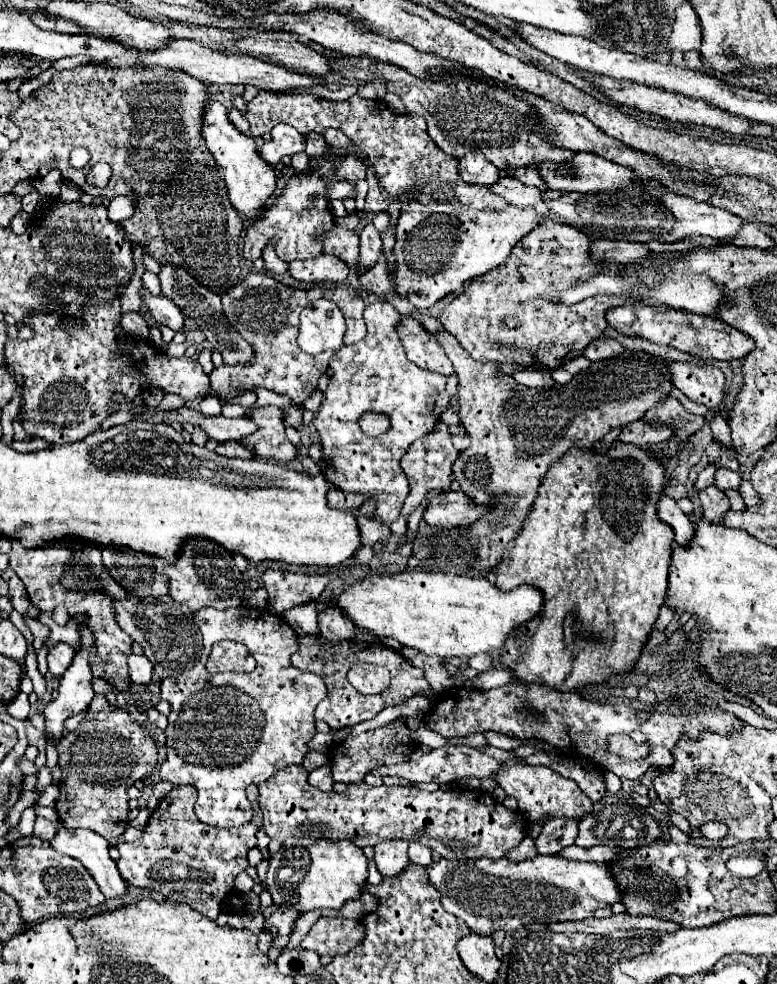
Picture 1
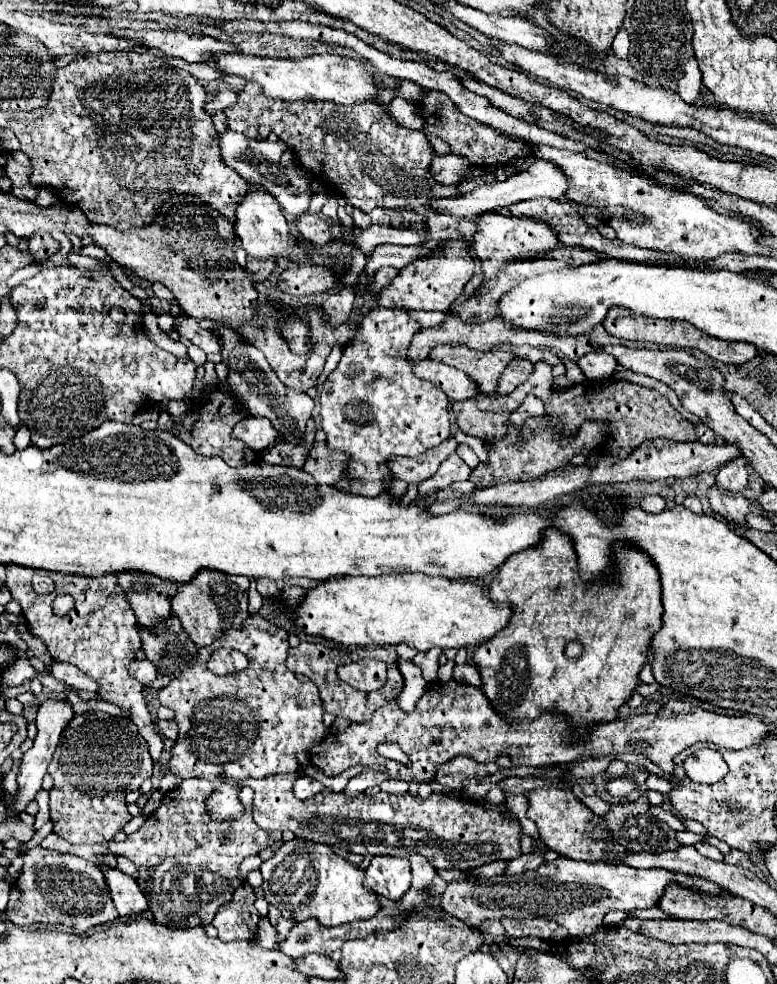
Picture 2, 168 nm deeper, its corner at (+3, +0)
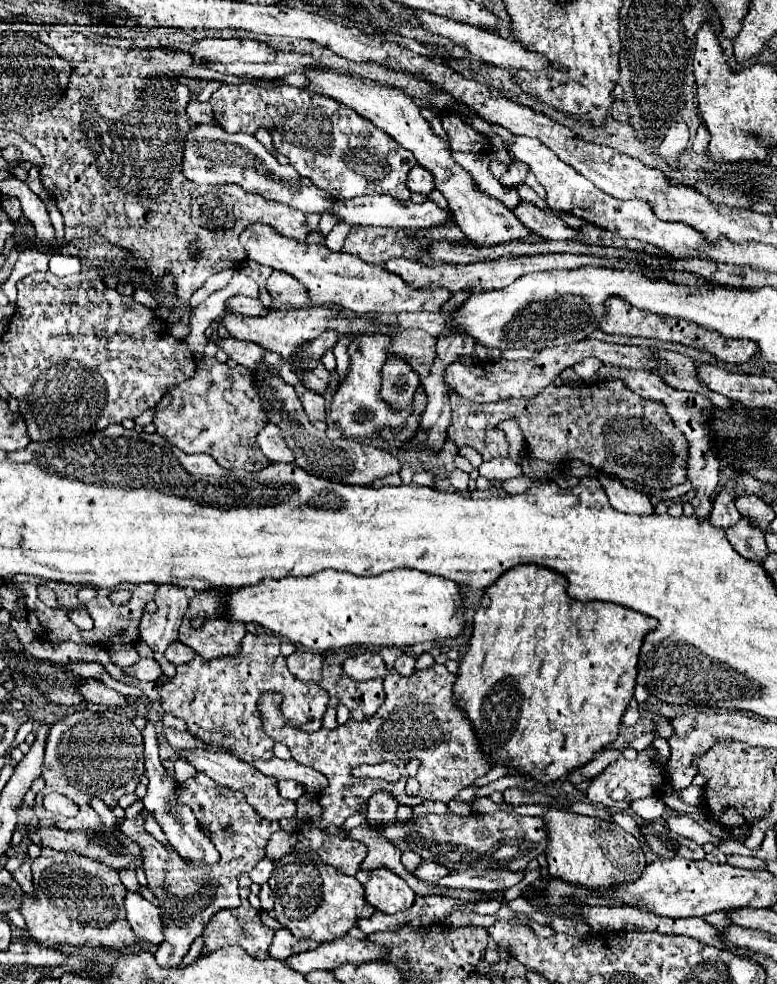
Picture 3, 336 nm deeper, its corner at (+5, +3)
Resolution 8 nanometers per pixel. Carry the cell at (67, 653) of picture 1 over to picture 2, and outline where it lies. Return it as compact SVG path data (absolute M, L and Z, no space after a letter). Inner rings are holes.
M54 662L52 664L52 676L56 680L68 684L68 686L74 686L74 688L80 688L80 690L86 690L86 692L98 692L100 690L98 682L94 682L88 676L80 674L78 668L72 668L70 664L58 664L58 662Z

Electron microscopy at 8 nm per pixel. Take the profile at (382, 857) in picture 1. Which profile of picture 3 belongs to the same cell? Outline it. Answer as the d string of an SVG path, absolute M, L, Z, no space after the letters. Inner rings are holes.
M388 867L370 869L368 881L364 885L366 901L382 913L398 913L412 907L416 893Z

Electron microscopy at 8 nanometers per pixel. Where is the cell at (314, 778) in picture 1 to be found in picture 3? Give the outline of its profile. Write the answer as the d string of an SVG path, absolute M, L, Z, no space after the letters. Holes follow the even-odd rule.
M278 781L278 791L282 797L292 799L292 801L298 801L306 793L304 785L300 785L296 781Z

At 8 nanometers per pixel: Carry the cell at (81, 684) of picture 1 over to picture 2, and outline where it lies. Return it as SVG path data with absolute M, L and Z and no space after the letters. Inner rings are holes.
M46 700L40 704L38 708L38 714L36 714L36 726L38 726L38 734L36 734L36 740L34 740L34 746L22 756L22 762L20 762L20 774L16 778L16 784L18 784L18 790L16 794L12 796L12 806L8 808L14 816L20 816L26 806L34 800L36 792L42 788L42 778L46 774L46 768L52 760L52 754L58 746L58 740L60 740L60 734L62 730L68 726L68 722L72 720L74 712L72 712L72 706L64 700Z

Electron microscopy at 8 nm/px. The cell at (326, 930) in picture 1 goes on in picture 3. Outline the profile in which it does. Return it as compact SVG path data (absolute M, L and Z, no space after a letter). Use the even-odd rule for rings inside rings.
M282 927L274 933L274 941L268 949L268 955L276 957L276 959L286 959L286 957L292 957L296 953L304 953L306 949L316 949L316 947L318 947L316 941L298 939L286 927Z

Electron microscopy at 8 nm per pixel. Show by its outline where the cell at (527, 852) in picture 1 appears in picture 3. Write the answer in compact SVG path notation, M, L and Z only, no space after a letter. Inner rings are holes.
M422 861L422 867L418 867L414 871L414 875L420 877L420 879L424 879L424 881L438 881L438 879L446 877L448 873L450 873L448 869L444 869L438 863L430 863L430 861Z

